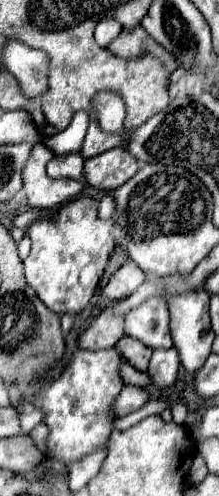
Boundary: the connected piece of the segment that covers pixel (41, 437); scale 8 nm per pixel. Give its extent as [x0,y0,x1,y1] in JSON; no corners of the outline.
[30,425,48,459]

